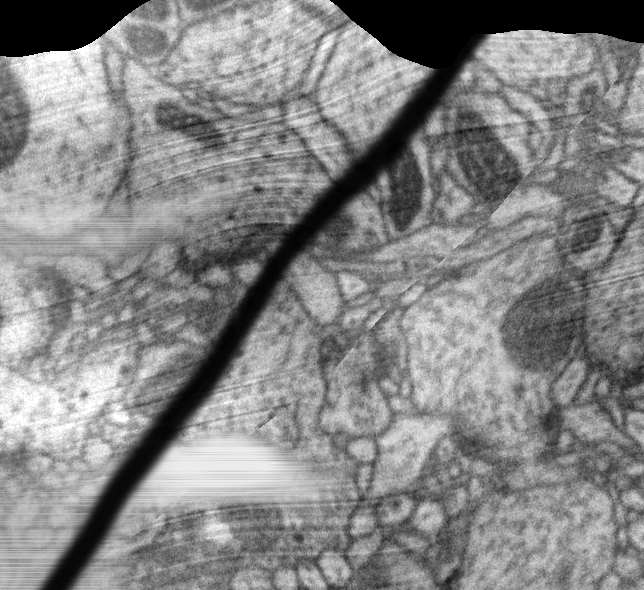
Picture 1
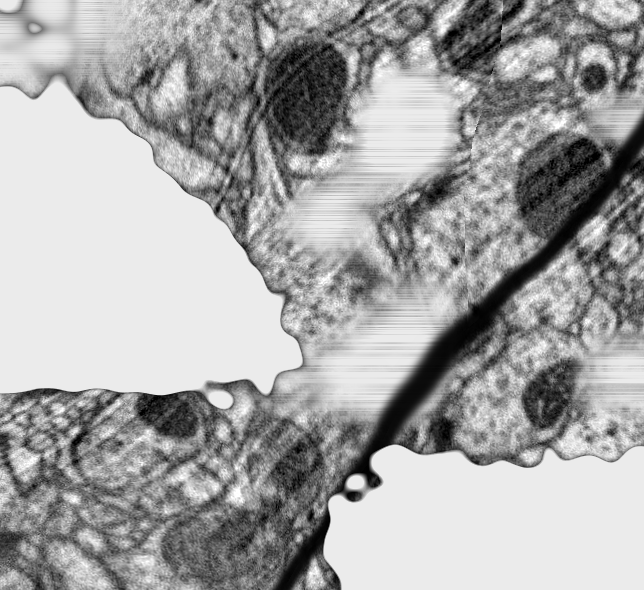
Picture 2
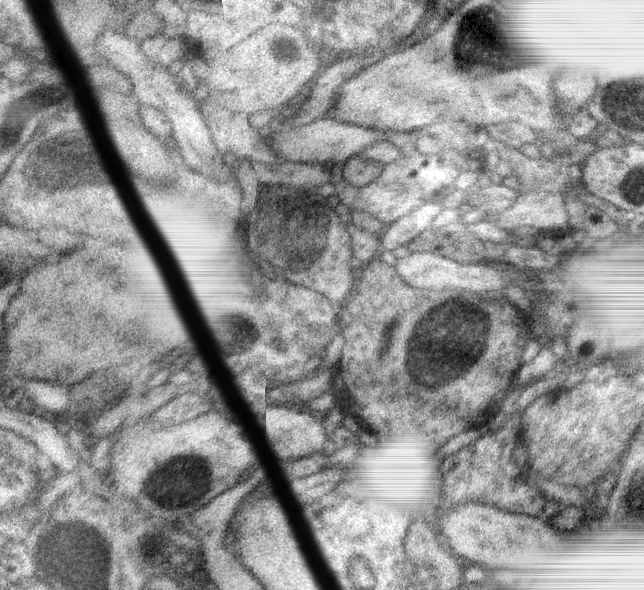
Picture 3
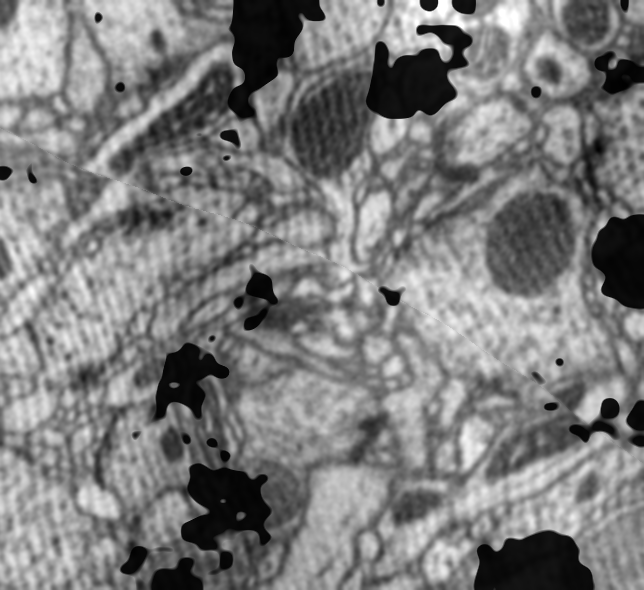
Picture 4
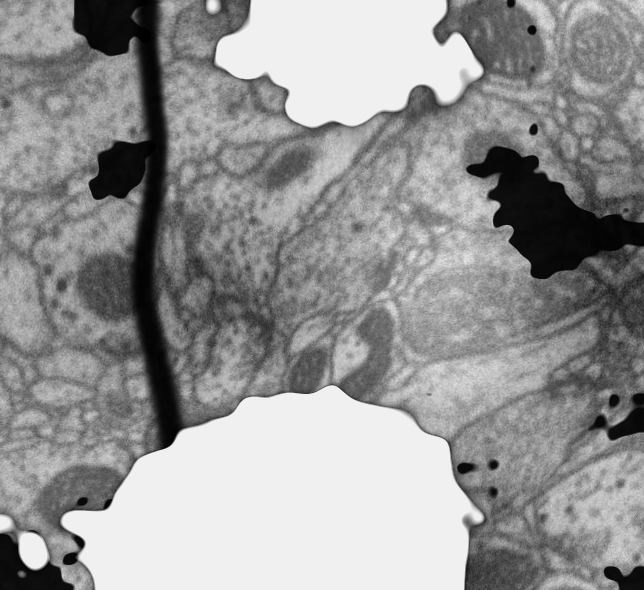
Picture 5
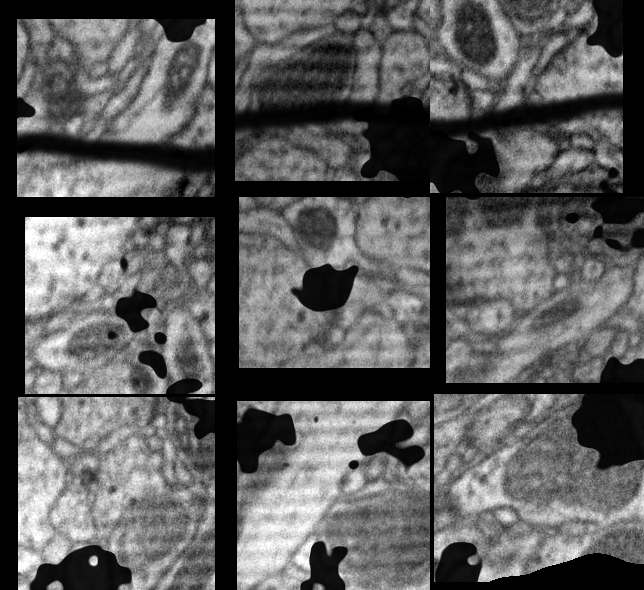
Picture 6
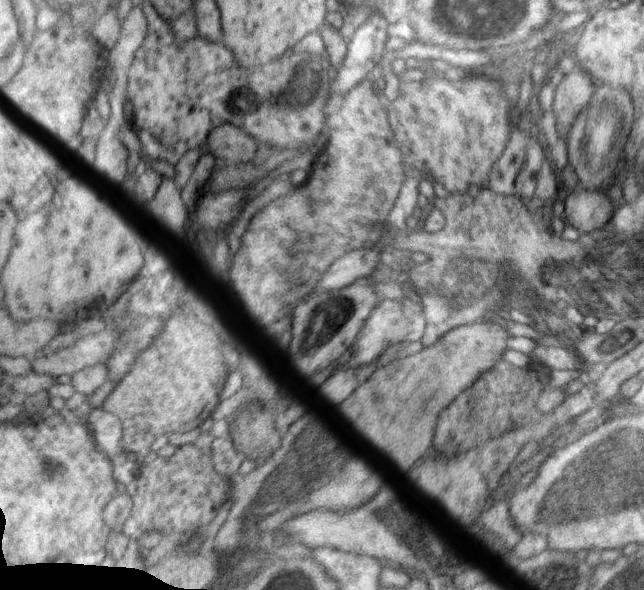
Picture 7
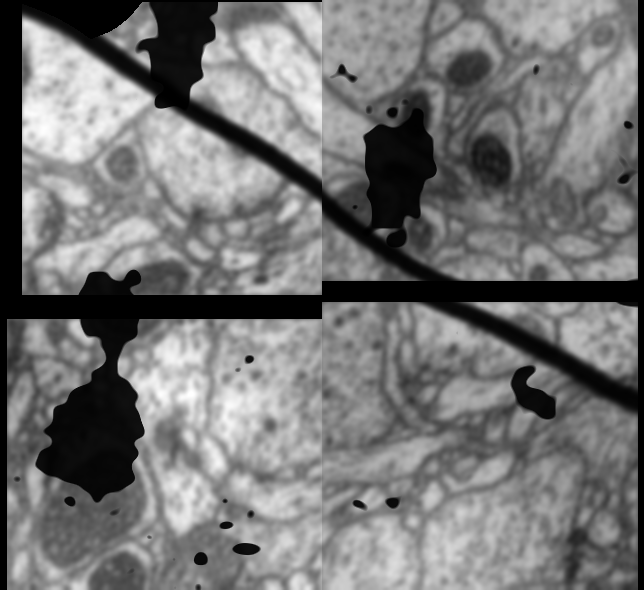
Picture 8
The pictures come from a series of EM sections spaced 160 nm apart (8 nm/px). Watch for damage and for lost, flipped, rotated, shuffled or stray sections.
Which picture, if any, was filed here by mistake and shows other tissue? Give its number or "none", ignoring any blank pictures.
3

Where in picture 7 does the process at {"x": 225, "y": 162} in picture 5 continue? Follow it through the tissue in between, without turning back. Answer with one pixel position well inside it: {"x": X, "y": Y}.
{"x": 227, "y": 144}

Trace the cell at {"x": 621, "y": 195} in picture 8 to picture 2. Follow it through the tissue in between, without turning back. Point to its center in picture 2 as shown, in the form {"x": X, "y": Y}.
{"x": 613, "y": 10}

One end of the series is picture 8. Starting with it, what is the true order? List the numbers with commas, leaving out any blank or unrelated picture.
8, 1, 2, 4, 6, 7, 5

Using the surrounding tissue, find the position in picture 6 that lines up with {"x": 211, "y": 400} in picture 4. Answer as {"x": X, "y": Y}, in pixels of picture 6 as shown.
{"x": 196, "y": 360}

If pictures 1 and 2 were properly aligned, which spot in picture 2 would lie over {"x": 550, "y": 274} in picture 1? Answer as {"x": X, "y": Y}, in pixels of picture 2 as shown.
{"x": 551, "y": 134}

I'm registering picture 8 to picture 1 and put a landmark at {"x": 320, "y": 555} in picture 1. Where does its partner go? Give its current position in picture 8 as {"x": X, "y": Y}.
{"x": 295, "y": 580}

